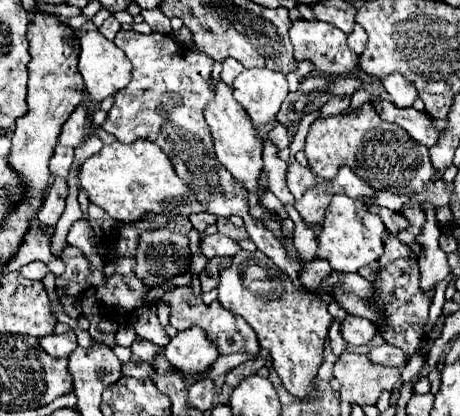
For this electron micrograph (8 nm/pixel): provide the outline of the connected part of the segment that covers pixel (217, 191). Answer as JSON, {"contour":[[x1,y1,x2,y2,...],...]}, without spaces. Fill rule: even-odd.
{"contour":[[119,30,117,38,115,38,115,44,117,44,117,46,127,54,127,58,133,62,133,78,131,78,131,82,129,82,127,88,123,88,121,92,115,94,115,104,113,104,113,108,107,112,107,118,105,118,105,122,101,124,101,128,103,128,105,132,111,132,111,134,113,134,119,142,123,142,123,144,131,144,131,142,135,142,135,138,143,138,143,140,155,142,159,148,163,148,163,150,169,154,169,158,173,160,173,166,177,168,177,174,179,174,185,182,189,182,189,186,193,188,193,192,197,192,197,196,201,196,201,202,209,208,209,212,215,214,215,216,221,216,221,218,223,218,223,216,229,218,231,214,243,218,245,228,247,228,251,240,255,242,255,246,257,246,265,256,269,256,269,258,291,278,291,282,295,284,295,288,301,288,301,290,307,290,307,292,311,292,311,294,315,294,315,296,321,296,321,294,323,294,323,286,329,286,329,288,333,288,333,294,331,294,333,300,335,300,347,314,355,314,355,316,367,318,367,320,371,320,371,322,375,322,375,324,381,324,381,320,383,320,381,312,377,312,377,308,369,308,369,304,365,304,365,296,369,296,369,288,371,288,369,280,365,280,365,278,359,276,359,274,331,272,331,274,323,280,323,284,319,286,319,290,309,290,307,286,303,286,303,284,299,282,299,272,303,270,303,266,297,264,297,262,293,262,293,260,289,260,287,250,285,250,285,244,283,244,269,228,265,228,261,220,253,220,253,218,251,218,251,214,249,214,249,204,247,204,249,190,245,188,243,182,235,180,227,168,221,168,221,164,217,164,217,156,215,156,215,152,213,152,211,132,209,132,209,128,207,128,207,124,205,124,205,118,203,118,203,106,209,102,209,96,213,96,213,92,211,92,211,88,209,88,209,74,211,74,211,70,213,70,213,60,211,60,207,54,203,54,203,52,193,52,191,48,187,48,187,46,183,46,183,44,177,44,171,36,157,34,157,32,145,36,145,34,137,34,137,32,133,32,133,30]]}

